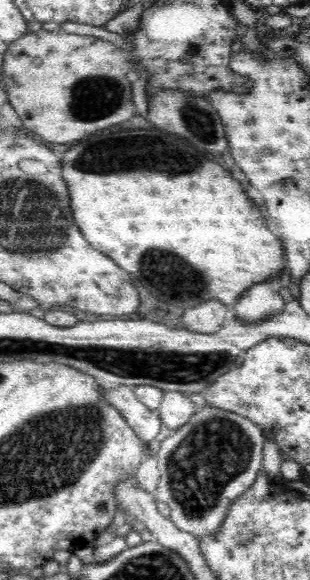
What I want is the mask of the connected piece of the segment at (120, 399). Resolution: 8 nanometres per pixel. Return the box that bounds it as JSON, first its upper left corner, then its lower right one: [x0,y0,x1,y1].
[101,386,165,444]

